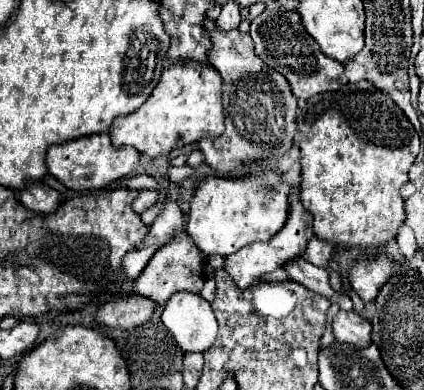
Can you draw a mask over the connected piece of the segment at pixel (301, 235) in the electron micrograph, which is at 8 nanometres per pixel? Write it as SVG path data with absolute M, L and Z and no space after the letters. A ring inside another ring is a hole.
M291 200L291 208L289 208L289 218L287 224L283 226L283 230L273 236L269 242L253 242L243 246L241 250L237 250L235 254L225 258L225 272L231 276L231 280L239 286L239 288L251 288L259 282L259 278L267 272L273 272L275 268L283 266L285 262L301 256L307 248L307 242L313 238L313 218L311 214L303 208L301 202Z

